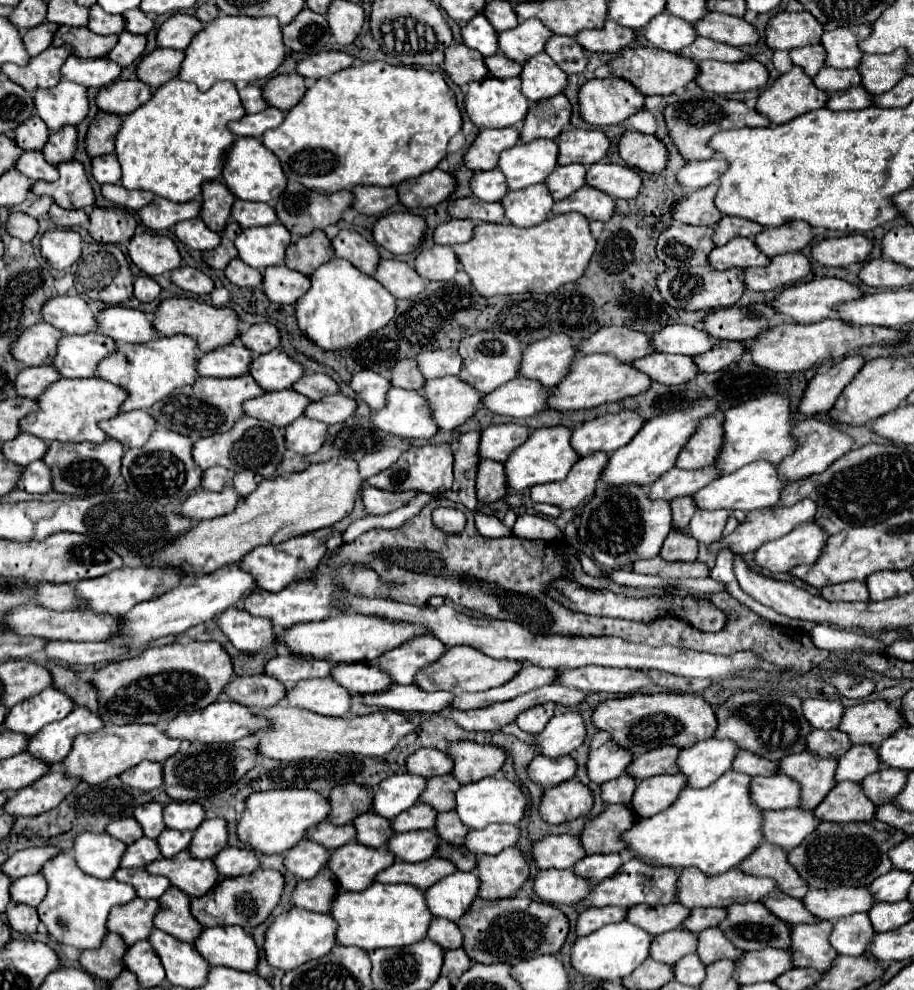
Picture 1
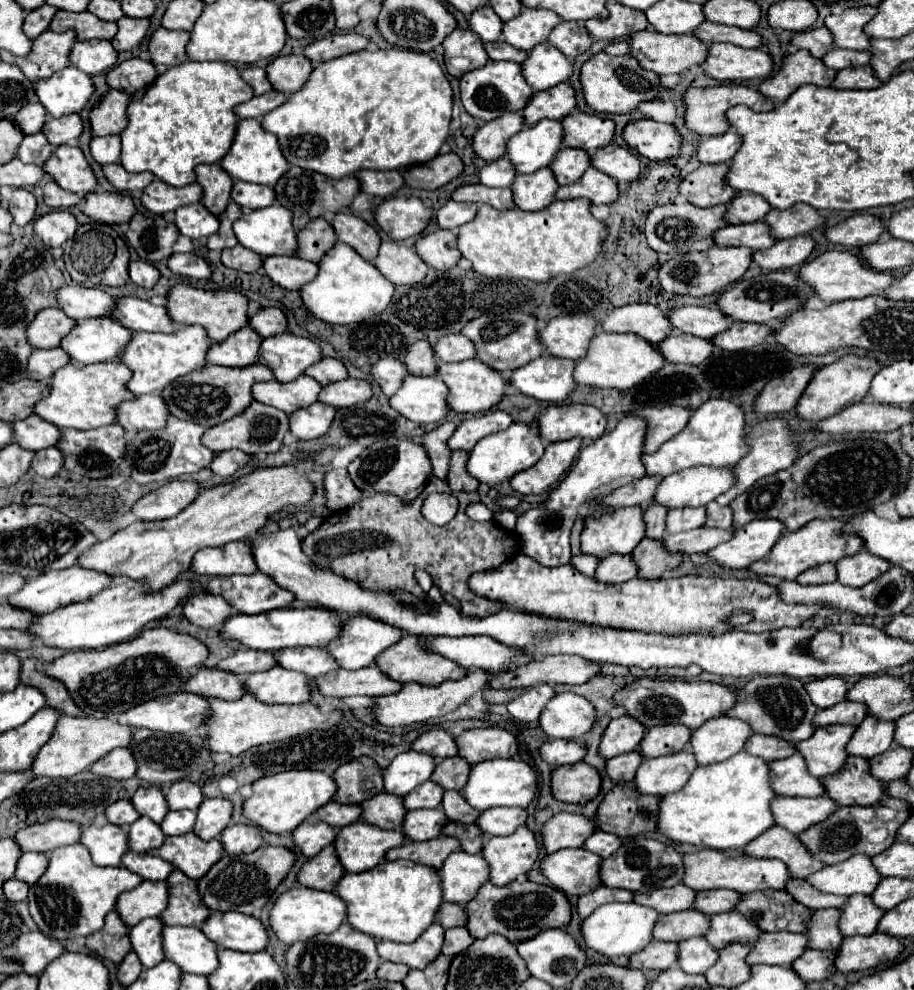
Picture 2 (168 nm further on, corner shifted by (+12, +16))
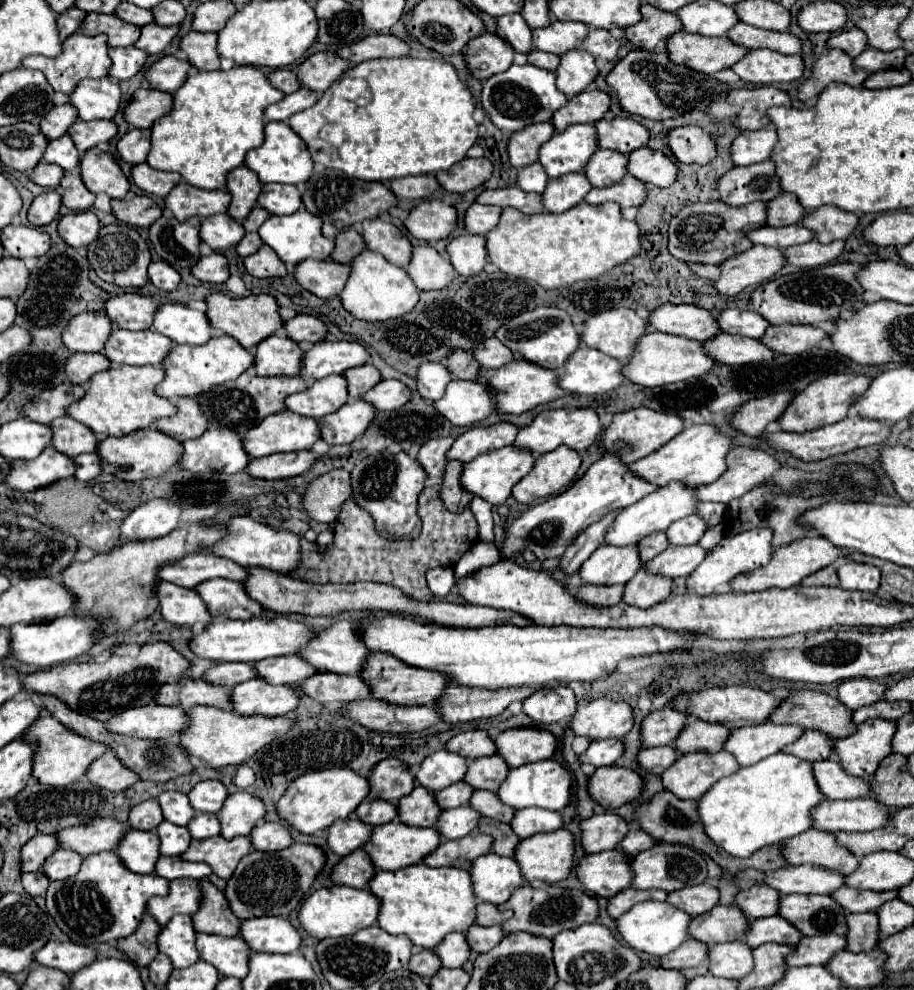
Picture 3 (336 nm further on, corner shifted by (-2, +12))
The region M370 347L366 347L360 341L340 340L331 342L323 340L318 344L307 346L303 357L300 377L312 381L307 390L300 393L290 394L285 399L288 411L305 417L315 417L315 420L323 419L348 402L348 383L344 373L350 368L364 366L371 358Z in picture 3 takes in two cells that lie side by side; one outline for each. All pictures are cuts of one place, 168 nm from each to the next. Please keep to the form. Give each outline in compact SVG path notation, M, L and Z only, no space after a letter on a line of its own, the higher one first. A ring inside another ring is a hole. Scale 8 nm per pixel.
M323 340L307 346L300 377L313 381L331 375L344 375L346 370L364 366L371 358L370 347L360 341Z
M331 375L313 380L307 390L290 394L285 399L288 411L305 417L323 419L348 402L348 383L344 375Z

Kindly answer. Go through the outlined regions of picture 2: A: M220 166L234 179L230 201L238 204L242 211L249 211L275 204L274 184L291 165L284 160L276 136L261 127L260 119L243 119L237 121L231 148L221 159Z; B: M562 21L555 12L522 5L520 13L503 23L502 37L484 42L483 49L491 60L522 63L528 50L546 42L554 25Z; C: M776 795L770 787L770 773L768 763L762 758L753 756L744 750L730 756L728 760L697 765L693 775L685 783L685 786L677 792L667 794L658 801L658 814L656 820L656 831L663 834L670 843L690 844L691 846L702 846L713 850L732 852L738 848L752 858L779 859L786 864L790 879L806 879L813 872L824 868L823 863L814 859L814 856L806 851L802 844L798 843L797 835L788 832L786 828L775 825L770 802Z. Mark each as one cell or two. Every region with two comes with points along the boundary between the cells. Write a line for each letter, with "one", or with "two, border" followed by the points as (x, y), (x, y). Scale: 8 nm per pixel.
A: two, border (234, 180), (249, 181), (272, 187)
B: two, border (501, 38), (510, 45), (527, 51)
C: two, border (774, 825), (762, 831), (741, 848)

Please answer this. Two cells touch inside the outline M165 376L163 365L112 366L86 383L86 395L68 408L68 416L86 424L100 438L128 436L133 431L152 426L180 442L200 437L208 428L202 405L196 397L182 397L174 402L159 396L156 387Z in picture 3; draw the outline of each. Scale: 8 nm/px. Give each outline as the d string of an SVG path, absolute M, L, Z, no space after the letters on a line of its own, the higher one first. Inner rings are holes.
M163 365L112 366L86 383L86 395L68 408L68 416L86 424L100 438L128 436L133 431L152 427L156 420L174 416L178 411L174 401L156 393L165 376Z
M196 397L179 398L175 407L177 414L156 420L154 427L180 442L200 437L207 431L208 419Z

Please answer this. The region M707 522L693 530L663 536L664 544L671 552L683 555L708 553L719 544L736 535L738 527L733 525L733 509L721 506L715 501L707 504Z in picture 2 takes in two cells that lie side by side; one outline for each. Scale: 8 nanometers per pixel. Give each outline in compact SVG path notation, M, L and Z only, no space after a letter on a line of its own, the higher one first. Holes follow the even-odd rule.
M715 501L707 504L707 522L705 526L728 529L733 525L733 509L729 506L721 506Z
M732 525L728 529L710 526L700 526L693 530L671 534L666 532L663 536L664 544L671 552L683 555L708 553L719 544L729 541L736 535L738 527Z

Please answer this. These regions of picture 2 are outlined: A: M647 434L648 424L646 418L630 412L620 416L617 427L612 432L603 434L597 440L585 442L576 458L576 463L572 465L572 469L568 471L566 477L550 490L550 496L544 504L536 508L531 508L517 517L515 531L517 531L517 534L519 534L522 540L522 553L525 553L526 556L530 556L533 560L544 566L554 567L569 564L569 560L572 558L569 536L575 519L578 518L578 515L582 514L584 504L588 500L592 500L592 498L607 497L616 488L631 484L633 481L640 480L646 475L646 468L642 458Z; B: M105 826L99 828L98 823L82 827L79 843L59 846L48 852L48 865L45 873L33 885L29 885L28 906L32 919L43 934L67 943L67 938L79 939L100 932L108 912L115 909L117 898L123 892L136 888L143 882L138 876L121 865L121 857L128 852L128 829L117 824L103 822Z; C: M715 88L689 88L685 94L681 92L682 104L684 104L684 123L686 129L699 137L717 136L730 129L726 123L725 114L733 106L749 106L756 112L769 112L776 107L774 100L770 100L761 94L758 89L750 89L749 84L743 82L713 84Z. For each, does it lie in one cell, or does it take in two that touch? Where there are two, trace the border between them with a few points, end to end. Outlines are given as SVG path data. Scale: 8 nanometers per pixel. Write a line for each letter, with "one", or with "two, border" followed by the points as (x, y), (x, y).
A: one
B: two, border (79, 843), (88, 851), (90, 859), (97, 865), (121, 866)
C: one

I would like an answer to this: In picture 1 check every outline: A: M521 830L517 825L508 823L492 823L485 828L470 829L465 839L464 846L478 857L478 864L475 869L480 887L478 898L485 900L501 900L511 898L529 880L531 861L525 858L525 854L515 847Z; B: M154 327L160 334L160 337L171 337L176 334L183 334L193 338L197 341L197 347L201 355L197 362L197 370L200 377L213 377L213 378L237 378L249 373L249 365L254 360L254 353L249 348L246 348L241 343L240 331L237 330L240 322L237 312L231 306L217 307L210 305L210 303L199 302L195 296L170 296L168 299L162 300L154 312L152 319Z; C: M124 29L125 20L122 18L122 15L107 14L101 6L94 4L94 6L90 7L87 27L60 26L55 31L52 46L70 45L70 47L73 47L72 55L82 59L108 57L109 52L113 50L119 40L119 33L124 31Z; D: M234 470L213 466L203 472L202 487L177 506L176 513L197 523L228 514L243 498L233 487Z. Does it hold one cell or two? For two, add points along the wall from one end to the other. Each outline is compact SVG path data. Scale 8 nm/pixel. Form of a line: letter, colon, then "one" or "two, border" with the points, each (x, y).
A: two, border (514, 847), (510, 845), (497, 853), (483, 853), (477, 856)
B: two, border (238, 340), (219, 347), (201, 354)
C: two, border (87, 27), (97, 33), (115, 33), (117, 35)
D: two, border (232, 487), (225, 486), (220, 491), (201, 488)

